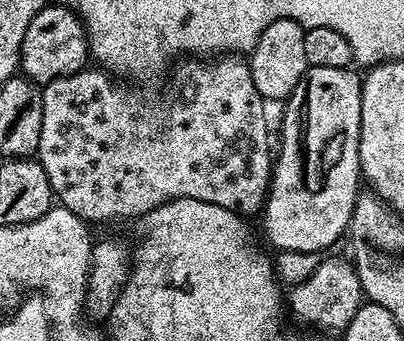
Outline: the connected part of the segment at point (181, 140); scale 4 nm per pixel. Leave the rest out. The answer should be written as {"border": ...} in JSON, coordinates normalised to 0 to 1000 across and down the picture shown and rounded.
{"border":[[[564,150],[525,164],[520,173],[446,176],[421,205],[423,229],[416,232],[413,252],[396,273],[384,261],[322,261],[319,252],[302,249],[295,240],[302,235],[287,232],[272,211],[245,196],[225,199],[208,196],[158,226],[136,226],[104,252],[106,323],[101,326],[101,408],[92,440],[92,469],[121,525],[129,569],[153,610],[181,619],[218,654],[233,654],[233,648],[255,648],[270,636],[351,630],[426,578],[498,584],[512,595],[584,619],[639,616],[658,589],[676,493],[676,402],[671,413],[671,390],[661,381],[661,331],[651,323],[656,287],[636,267],[636,243],[626,243],[621,185],[609,164],[582,150]]]}

